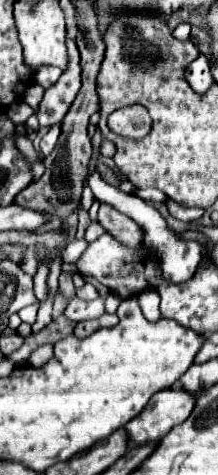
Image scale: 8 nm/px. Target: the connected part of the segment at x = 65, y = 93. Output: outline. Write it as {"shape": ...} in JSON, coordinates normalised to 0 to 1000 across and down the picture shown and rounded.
{"shape":[[[303,78],[312,95],[312,145],[275,158],[275,166],[239,179],[239,187],[211,187],[183,221],[174,221],[174,259],[183,267],[239,267],[248,259],[275,259],[294,251],[294,238],[312,238],[358,187],[367,187],[367,112],[349,99],[349,86]]]}

